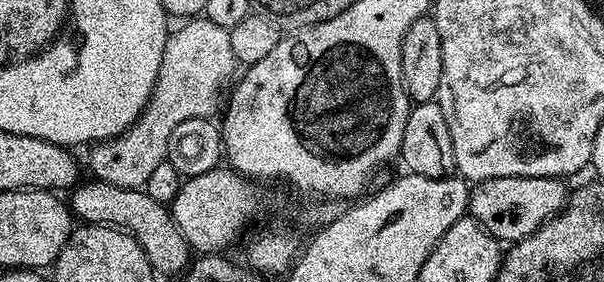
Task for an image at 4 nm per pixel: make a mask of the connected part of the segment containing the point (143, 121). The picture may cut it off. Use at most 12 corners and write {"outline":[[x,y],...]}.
{"outline":[[204,16],[167,37],[150,105],[90,151],[91,174],[143,189],[172,131],[213,115],[237,69]]}

